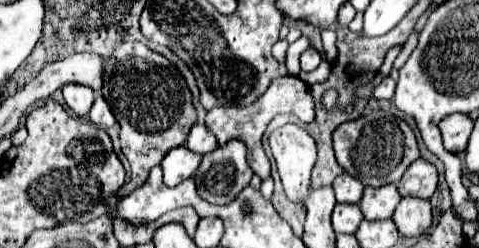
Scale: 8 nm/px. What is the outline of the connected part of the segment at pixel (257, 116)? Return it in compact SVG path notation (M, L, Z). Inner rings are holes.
M283 76L283 78L273 80L271 86L267 88L267 92L263 96L259 96L251 106L229 106L229 108L209 110L205 124L217 136L219 144L229 142L231 138L243 140L247 144L247 162L249 162L249 166L253 168L255 174L259 174L261 178L267 178L269 170L271 170L271 162L269 162L265 150L263 150L261 138L263 138L263 132L265 132L267 124L273 120L273 116L277 116L282 112L294 113L305 124L309 124L315 118L309 86L303 80L299 80L297 76Z

